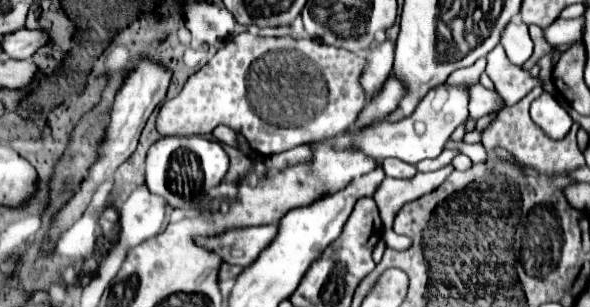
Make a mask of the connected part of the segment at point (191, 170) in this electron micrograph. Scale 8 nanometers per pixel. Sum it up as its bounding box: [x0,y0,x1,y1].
[146,136,228,212]

